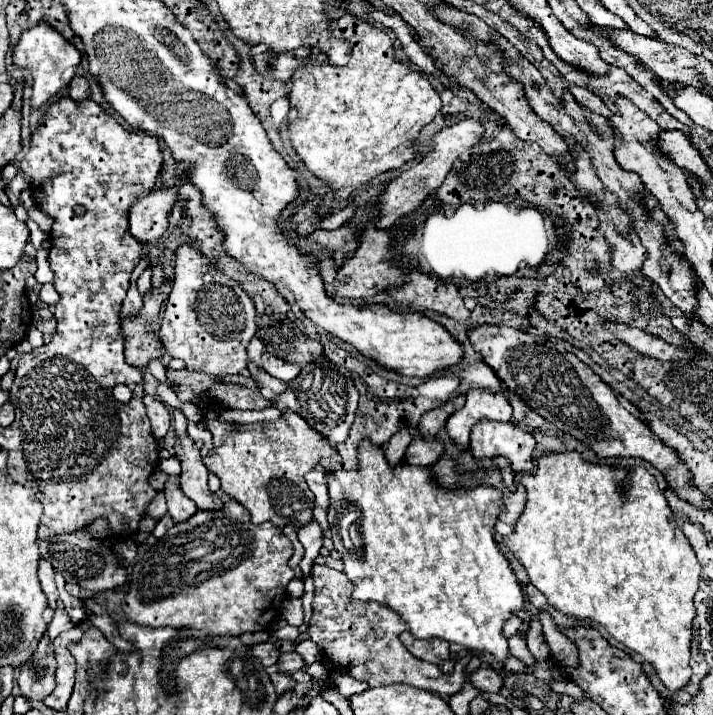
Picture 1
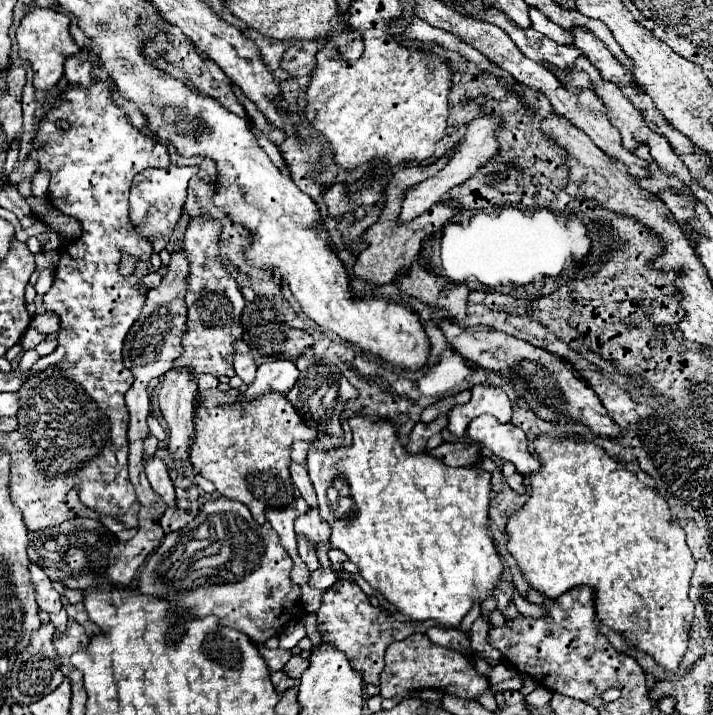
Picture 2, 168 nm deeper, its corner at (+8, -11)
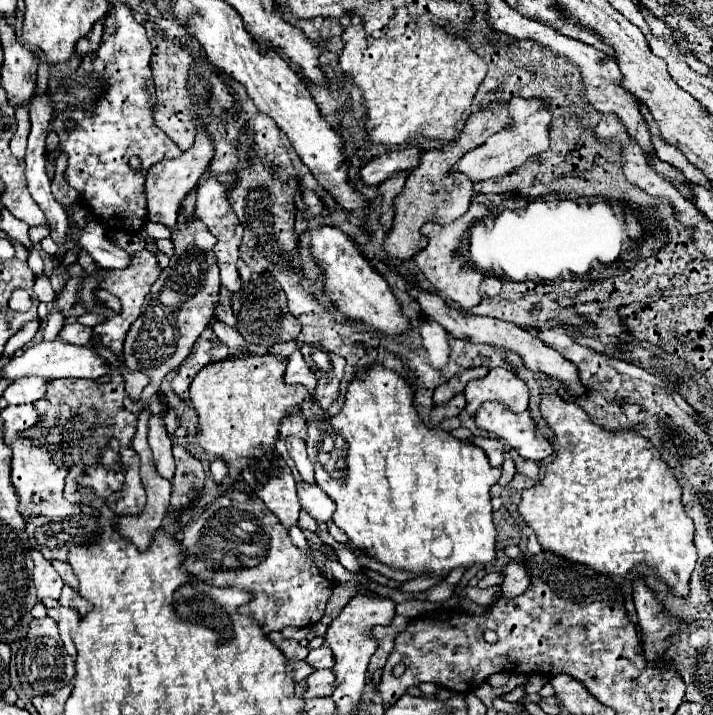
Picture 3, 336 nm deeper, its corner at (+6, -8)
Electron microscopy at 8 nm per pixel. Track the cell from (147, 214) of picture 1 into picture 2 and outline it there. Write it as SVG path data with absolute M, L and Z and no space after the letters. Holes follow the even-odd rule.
M168 166L168 168L150 168L134 176L130 188L130 222L138 234L144 234L146 240L152 244L154 252L166 248L172 230L178 224L182 214L182 206L186 200L188 180L198 172L196 166Z

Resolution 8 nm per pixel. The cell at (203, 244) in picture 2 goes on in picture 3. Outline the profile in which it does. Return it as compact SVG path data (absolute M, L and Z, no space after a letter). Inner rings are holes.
M204 175L200 181L198 181L198 201L196 201L196 217L200 217L200 221L204 221L210 231L216 235L218 243L216 243L216 257L218 257L218 265L220 265L220 281L222 285L228 285L228 291L240 291L240 277L238 277L238 271L236 271L236 261L238 261L238 247L240 247L240 241L242 241L242 235L244 235L244 229L228 201L228 187L222 185L214 175Z

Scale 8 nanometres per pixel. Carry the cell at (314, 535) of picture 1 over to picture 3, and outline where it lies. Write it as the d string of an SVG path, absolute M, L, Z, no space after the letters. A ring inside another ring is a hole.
M298 483L298 497L302 501L302 509L306 509L318 523L328 521L334 513L334 501L316 485L316 483Z

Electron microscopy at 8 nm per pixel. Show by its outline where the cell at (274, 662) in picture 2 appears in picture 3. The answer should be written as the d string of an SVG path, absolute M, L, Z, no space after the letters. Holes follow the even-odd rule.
M272 631L272 633L268 633L268 637L270 637L270 641L274 641L274 643L280 647L280 651L282 651L288 659L306 659L308 647L302 647L298 641L286 639L280 631Z

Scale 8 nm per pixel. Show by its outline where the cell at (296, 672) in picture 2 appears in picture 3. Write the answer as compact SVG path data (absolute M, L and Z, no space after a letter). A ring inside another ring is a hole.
M320 647L320 649L312 649L306 657L306 661L314 667L314 669L326 669L334 665L334 653L328 647Z

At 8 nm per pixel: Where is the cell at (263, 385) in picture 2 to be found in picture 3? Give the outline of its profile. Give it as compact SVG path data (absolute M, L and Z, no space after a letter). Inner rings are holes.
M296 351L296 353L292 353L290 357L288 357L288 369L286 369L286 377L284 377L288 383L300 383L300 385L304 385L308 391L312 391L314 387L316 387L316 377L314 377L314 373L310 371L310 367L306 365L306 361L304 361L304 357L302 357L302 353L300 351Z

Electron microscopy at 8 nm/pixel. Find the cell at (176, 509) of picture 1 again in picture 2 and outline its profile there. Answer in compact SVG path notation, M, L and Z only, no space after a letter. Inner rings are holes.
M152 458L148 464L146 464L146 476L148 476L148 482L152 486L152 490L164 498L166 506L168 508L174 508L176 506L176 494L174 494L174 486L170 482L170 476L168 476L168 468L162 460L158 458Z

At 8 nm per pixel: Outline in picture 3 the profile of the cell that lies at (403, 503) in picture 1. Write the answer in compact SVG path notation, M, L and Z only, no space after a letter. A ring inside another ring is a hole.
M374 363L368 369L356 369L354 379L348 385L348 393L346 393L346 403L342 407L342 411L334 417L320 417L310 421L308 427L308 437L306 437L306 449L308 449L308 457L316 469L316 483L320 485L320 489L324 489L324 493L328 493L334 501L336 501L336 511L334 511L334 523L346 531L346 535L352 539L352 543L356 547L364 547L366 555L394 567L394 569L408 569L414 575L448 575L452 569L456 567L470 567L474 563L492 563L496 559L496 527L492 523L492 503L490 503L490 487L494 483L498 483L502 471L492 467L488 463L486 453L472 445L470 441L460 441L456 439L450 431L440 429L440 427L430 427L426 425L416 407L414 407L414 389L410 387L408 379L404 379L402 375L398 375L392 369L386 369L382 363Z

